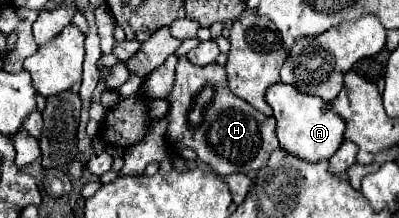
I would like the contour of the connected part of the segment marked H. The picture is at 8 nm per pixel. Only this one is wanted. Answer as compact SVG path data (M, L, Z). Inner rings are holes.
M182 56L176 66L176 84L168 102L168 140L178 150L192 148L198 158L220 176L258 172L278 148L278 140L274 138L276 120L234 96L226 84L226 70L218 64L196 66L188 62L188 56Z

